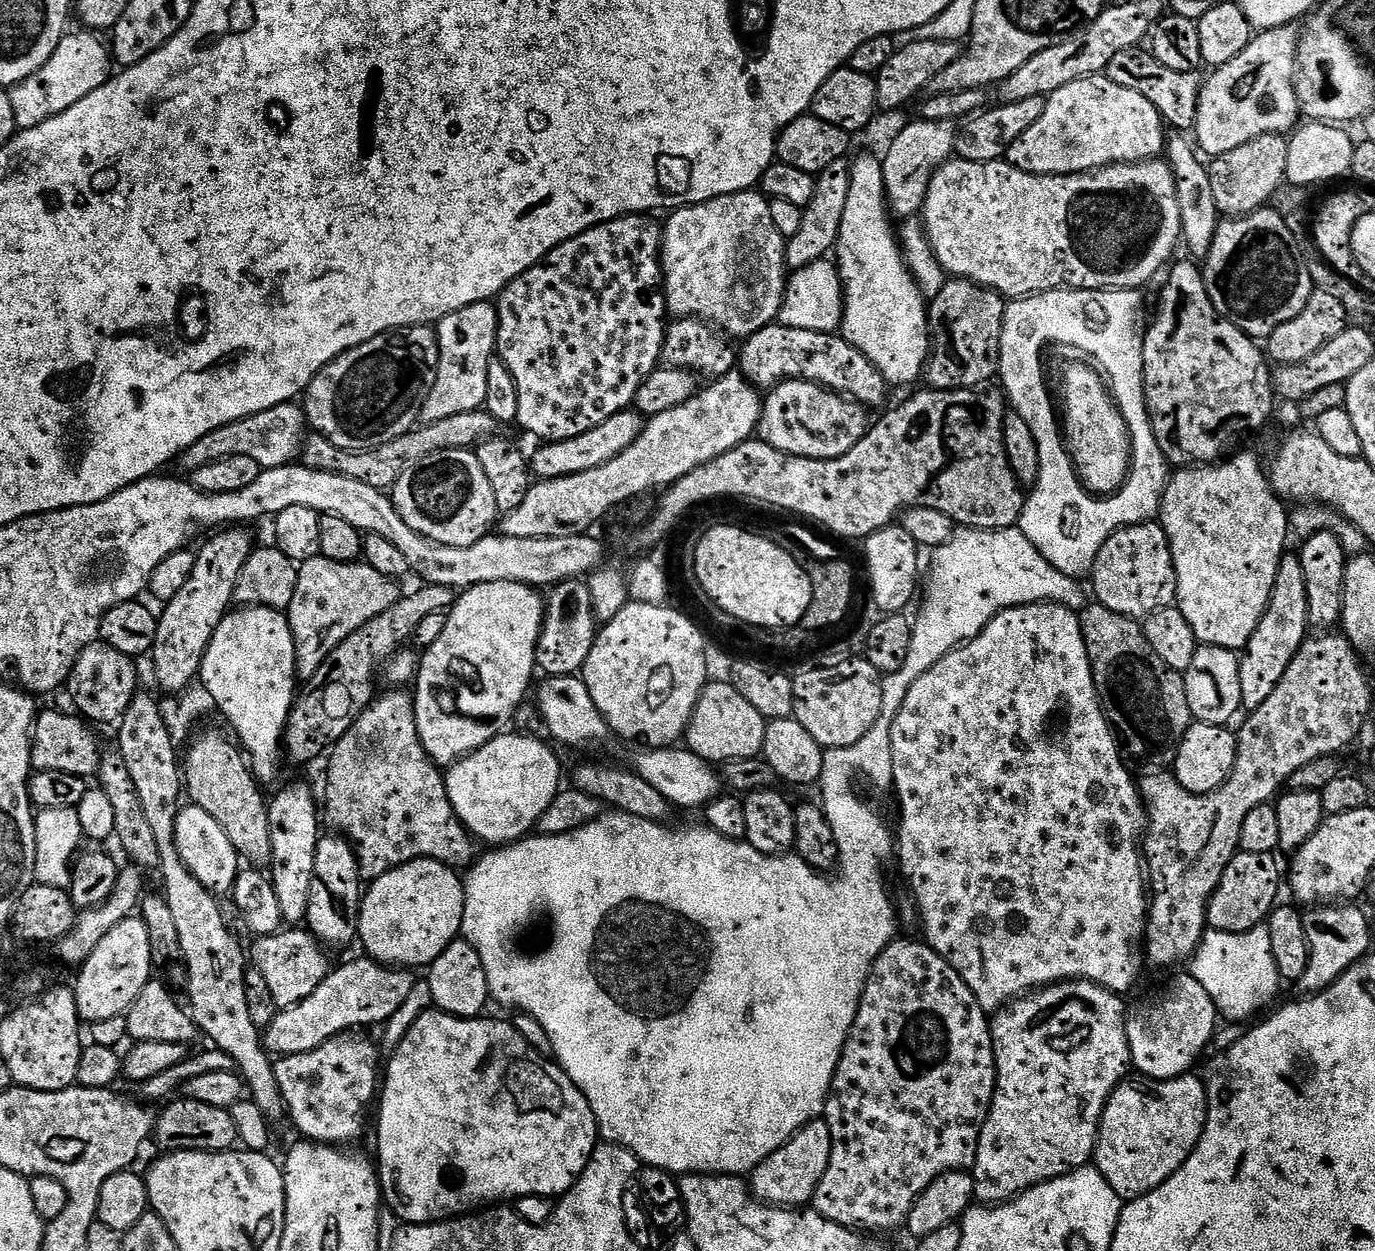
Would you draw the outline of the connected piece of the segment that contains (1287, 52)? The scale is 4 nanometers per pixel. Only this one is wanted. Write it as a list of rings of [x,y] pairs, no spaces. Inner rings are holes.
[[[1292,26],[1271,28],[1269,32],[1253,35],[1252,41],[1248,43],[1246,50],[1242,50],[1242,54],[1238,54],[1238,58],[1215,69],[1209,80],[1207,77],[1200,91],[1200,109],[1196,113],[1194,129],[1195,143],[1205,157],[1215,158],[1238,150],[1240,146],[1246,146],[1251,140],[1263,136],[1284,136],[1297,127],[1296,119],[1301,119],[1302,111],[1295,79],[1298,75],[1298,49],[1302,36],[1300,32],[1296,33],[1296,30]]]

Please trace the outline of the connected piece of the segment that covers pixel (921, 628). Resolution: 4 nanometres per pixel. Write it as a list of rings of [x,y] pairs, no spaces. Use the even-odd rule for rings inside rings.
[[[961,527],[953,535],[950,542],[935,549],[931,553],[932,565],[927,565],[928,589],[924,592],[924,601],[920,604],[920,613],[914,616],[912,625],[912,641],[910,655],[902,665],[902,670],[889,672],[880,681],[882,686],[882,710],[878,714],[878,722],[870,726],[872,732],[880,732],[880,742],[884,742],[884,772],[894,774],[894,754],[892,753],[892,731],[894,718],[898,718],[898,710],[902,710],[902,702],[906,702],[906,694],[910,694],[910,686],[922,678],[930,669],[935,668],[939,660],[949,656],[958,647],[961,647],[979,635],[992,619],[1008,608],[1022,608],[1028,604],[1057,604],[1065,608],[1080,610],[1085,607],[1084,592],[1079,588],[1073,577],[1062,574],[1058,569],[1049,566],[1036,547],[1020,533],[1019,527],[986,528]]]

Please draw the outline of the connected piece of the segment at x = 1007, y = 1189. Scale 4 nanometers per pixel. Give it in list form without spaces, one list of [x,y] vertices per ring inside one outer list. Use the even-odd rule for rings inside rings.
[[[1066,980],[1029,991],[991,1017],[996,1089],[980,1131],[976,1163],[970,1169],[975,1199],[981,1205],[1005,1203],[1027,1188],[1085,1167],[1093,1159],[1106,1102],[1112,1091],[1125,1083],[1132,1063],[1126,1011],[1120,1000],[1117,993],[1091,980]]]

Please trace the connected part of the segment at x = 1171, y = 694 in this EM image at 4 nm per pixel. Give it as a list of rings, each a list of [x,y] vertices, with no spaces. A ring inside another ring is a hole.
[[[1092,602],[1079,613],[1079,618],[1100,709],[1122,741],[1127,755],[1160,756],[1163,752],[1171,753],[1194,723],[1183,675],[1168,668],[1166,662],[1154,654],[1150,642],[1146,642],[1143,627],[1133,617],[1123,616],[1104,604]]]

